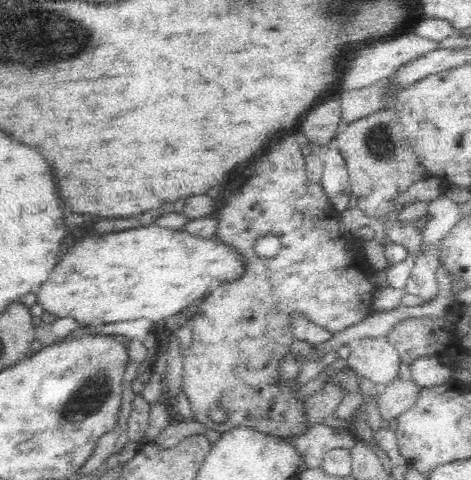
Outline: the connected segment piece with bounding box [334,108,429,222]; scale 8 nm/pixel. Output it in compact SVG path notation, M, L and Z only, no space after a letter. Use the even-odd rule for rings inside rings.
M384 109L364 118L354 120L342 126L340 132L334 139L336 149L340 151L341 157L345 160L347 171L349 172L349 188L351 195L356 200L356 209L362 211L370 218L377 221L384 221L390 210L394 210L394 200L406 192L414 182L426 179L429 174L418 160L418 155L412 147L408 147L406 138L403 136L403 124L399 119L398 113L393 109Z

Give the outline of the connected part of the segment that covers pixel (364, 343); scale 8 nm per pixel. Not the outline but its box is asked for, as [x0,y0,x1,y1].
[345,337,401,384]

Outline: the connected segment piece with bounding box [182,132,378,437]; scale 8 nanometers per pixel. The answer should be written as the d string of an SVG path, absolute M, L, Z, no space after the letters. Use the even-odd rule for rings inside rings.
M299 132L284 134L272 142L262 154L246 163L248 176L244 184L214 215L218 218L215 238L242 255L245 271L239 279L221 283L191 319L192 342L184 352L182 389L189 400L192 419L221 434L244 426L274 436L301 435L308 429L305 403L297 401L295 391L277 385L278 380L283 379L280 364L291 352L290 345L295 340L289 326L291 314L296 311L316 326L337 333L362 322L373 310L373 294L378 287L371 280L371 271L362 253L365 243L353 232L338 229L340 214L332 207L321 183L309 181L302 146ZM268 234L279 239L281 248L272 258L260 257L254 251L254 244L260 236ZM212 407L226 409L226 422L210 420Z

